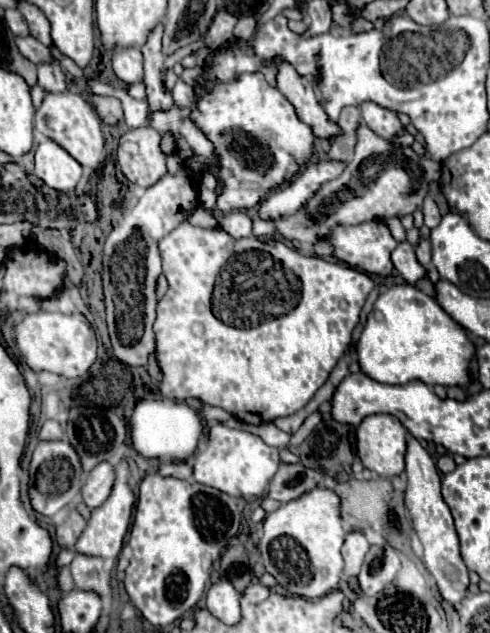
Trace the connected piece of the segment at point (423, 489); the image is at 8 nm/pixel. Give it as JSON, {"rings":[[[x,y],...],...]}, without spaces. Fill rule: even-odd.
{"rings":[[[408,434],[408,452],[406,452],[406,506],[412,514],[414,528],[418,532],[418,538],[424,546],[424,564],[428,566],[428,572],[434,576],[438,584],[440,596],[450,602],[452,606],[458,606],[468,596],[468,568],[464,564],[462,552],[460,552],[460,540],[454,528],[454,520],[450,514],[450,508],[442,500],[440,494],[440,476],[438,470],[430,458],[430,454],[420,446],[420,442]]]}

